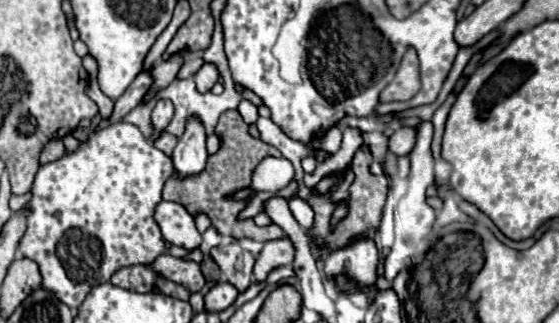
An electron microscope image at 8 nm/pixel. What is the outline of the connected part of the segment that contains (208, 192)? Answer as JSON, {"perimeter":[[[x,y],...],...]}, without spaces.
{"perimeter":[[[223,112],[215,130],[217,138],[221,140],[221,148],[219,152],[215,152],[213,156],[209,156],[205,172],[199,172],[197,176],[185,176],[185,180],[177,180],[177,176],[171,176],[165,182],[163,188],[163,200],[171,200],[177,204],[183,204],[189,212],[191,212],[191,204],[195,202],[195,208],[203,210],[205,214],[209,214],[209,218],[213,220],[213,228],[219,230],[219,234],[223,236],[233,236],[233,238],[251,238],[257,242],[267,242],[273,238],[279,238],[279,234],[271,232],[273,228],[279,230],[279,226],[263,226],[259,228],[253,220],[237,220],[237,214],[245,208],[245,202],[237,202],[237,200],[227,200],[229,192],[235,192],[237,188],[245,188],[251,182],[251,174],[257,168],[257,164],[273,154],[279,154],[277,148],[253,138],[249,134],[249,126],[243,122],[239,112]]]}

